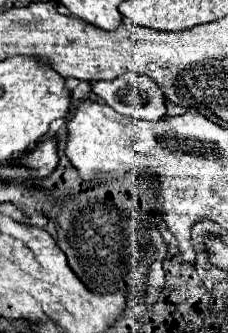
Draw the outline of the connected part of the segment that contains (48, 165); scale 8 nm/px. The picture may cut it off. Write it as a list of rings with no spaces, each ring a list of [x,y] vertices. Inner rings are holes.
[[[52,137],[40,139],[40,143],[30,147],[22,157],[16,159],[16,165],[38,171],[38,179],[48,177],[58,165],[58,141]]]

